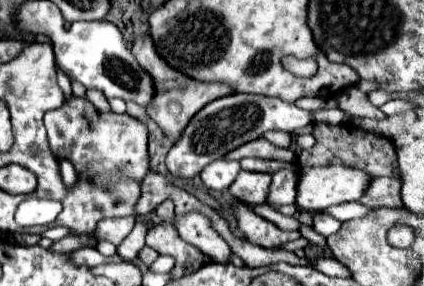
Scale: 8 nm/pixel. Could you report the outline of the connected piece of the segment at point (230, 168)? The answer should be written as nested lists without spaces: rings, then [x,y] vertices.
[[[219,159],[215,163],[209,163],[203,171],[201,171],[201,181],[205,183],[205,187],[215,189],[215,191],[225,191],[237,177],[237,173],[241,171],[239,161],[229,161],[229,159]]]

